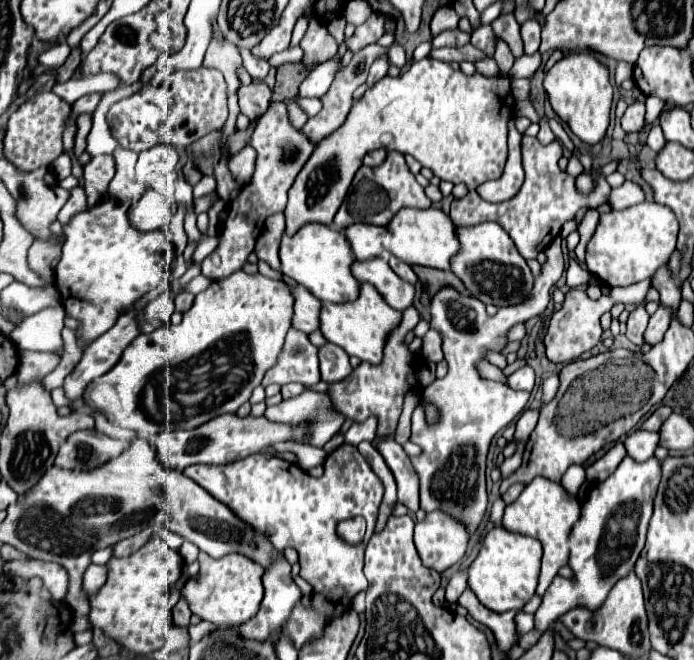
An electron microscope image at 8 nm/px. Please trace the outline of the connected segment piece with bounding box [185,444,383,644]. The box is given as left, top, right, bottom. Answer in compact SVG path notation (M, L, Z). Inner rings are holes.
M339 446L327 456L323 468L325 472L321 478L311 478L291 462L265 458L258 453L237 464L231 462L231 466L189 466L185 470L191 480L227 504L239 518L269 536L275 548L291 546L299 552L301 574L313 586L313 608L305 610L297 604L285 632L291 640L301 640L301 644L317 638L323 632L325 622L349 610L351 598L367 588L367 578L363 576L363 552L375 530L383 498L381 480L355 446ZM355 516L367 520L367 534L363 542L347 544L337 536L337 524Z

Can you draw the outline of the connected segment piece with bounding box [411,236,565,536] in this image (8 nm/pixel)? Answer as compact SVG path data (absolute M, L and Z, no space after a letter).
M557 236L545 250L547 262L543 264L541 276L535 278L533 298L517 304L499 308L495 316L487 316L485 304L473 296L463 296L457 290L443 288L431 300L431 328L439 330L443 336L443 352L449 364L449 372L443 380L435 380L423 390L423 396L437 404L441 410L441 420L435 426L427 426L425 412L417 406L411 417L411 442L421 446L421 454L413 458L413 466L421 480L421 510L435 512L443 510L467 528L473 536L487 510L487 490L485 490L485 464L487 452L493 436L503 430L515 416L519 416L529 400L529 392L517 392L501 382L487 380L479 374L477 362L485 360L487 352L503 352L507 346L507 332L515 324L523 324L529 318L541 314L549 300L551 288L563 274L561 256L561 236Z

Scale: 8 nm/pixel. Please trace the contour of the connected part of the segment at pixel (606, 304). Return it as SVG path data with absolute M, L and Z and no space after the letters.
M651 278L639 282L639 284L631 284L631 286L615 287L609 290L609 294L603 294L599 300L591 300L581 288L571 288L565 294L565 302L563 306L551 316L549 326L547 326L547 334L545 334L545 348L547 348L547 358L551 362L571 362L575 358L579 358L581 354L589 352L591 348L595 348L601 342L601 326L599 326L599 318L609 312L613 308L613 304L623 303L639 304L643 302L643 298L647 296L647 290L651 288Z

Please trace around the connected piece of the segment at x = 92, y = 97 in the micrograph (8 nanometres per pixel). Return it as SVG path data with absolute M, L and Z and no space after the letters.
M95 92L95 94L87 94L87 96L79 98L73 104L73 118L77 118L81 112L93 112L103 96L105 96L103 92Z

